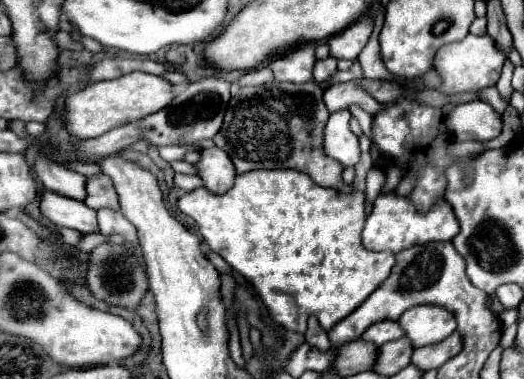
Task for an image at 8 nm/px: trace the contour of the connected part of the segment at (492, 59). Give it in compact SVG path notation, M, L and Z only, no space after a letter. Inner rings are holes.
M469 33L459 43L447 43L435 53L435 59L433 59L433 69L441 77L439 91L447 93L447 95L455 95L455 93L467 93L467 91L479 91L479 89L491 87L497 83L505 59L507 57L503 53L499 53L495 43L491 41L491 37L487 37L487 35L477 37L477 35Z

